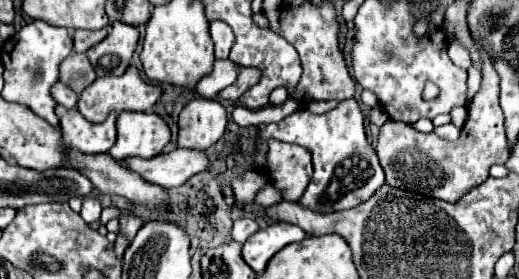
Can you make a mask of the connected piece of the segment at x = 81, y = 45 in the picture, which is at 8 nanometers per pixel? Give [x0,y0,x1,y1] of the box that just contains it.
[73,29,107,53]

